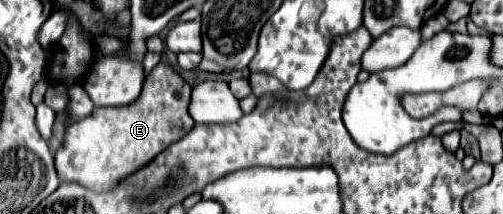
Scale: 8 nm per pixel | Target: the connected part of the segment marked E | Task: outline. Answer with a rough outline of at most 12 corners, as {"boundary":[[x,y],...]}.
{"boundary":[[165,63],[139,101],[75,121],[61,181],[111,191],[195,121]]}

